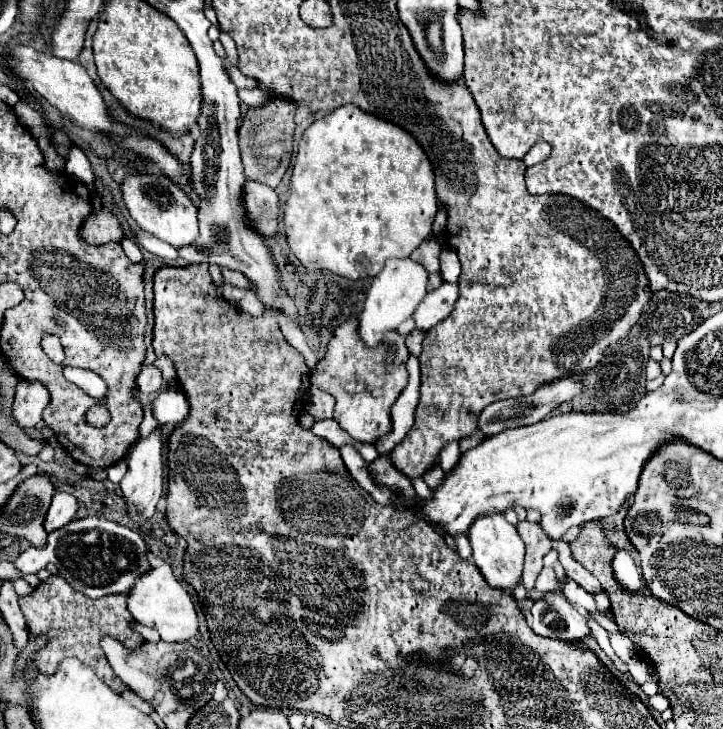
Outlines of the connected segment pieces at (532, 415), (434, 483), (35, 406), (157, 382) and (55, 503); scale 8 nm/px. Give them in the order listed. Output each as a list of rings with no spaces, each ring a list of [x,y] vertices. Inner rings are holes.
[[[559,379],[559,381],[553,381],[553,383],[541,385],[541,389],[537,389],[529,397],[517,397],[517,399],[509,399],[509,401],[497,401],[493,405],[487,405],[481,411],[481,415],[479,415],[479,429],[481,429],[483,435],[489,437],[489,435],[495,435],[495,433],[501,433],[503,429],[533,425],[533,423],[541,421],[543,417],[547,417],[563,401],[579,395],[581,393],[579,389],[581,389],[581,383],[579,381],[575,381],[575,379]]]
[[[439,465],[431,468],[430,470],[428,470],[424,476],[423,479],[426,482],[426,484],[432,488],[435,489],[437,488],[439,485],[441,485],[441,483],[443,482],[443,479],[445,478],[445,473],[443,472],[443,470],[439,467]]]
[[[19,381],[13,397],[13,419],[17,425],[27,431],[29,427],[37,427],[41,421],[41,413],[49,401],[49,391],[41,385],[29,385],[29,381]]]
[[[145,365],[137,375],[137,389],[141,393],[157,393],[161,389],[161,371],[153,365]]]
[[[55,493],[51,499],[51,507],[45,515],[43,529],[47,533],[51,533],[51,531],[67,525],[69,521],[73,521],[75,513],[77,513],[77,499],[69,493]]]

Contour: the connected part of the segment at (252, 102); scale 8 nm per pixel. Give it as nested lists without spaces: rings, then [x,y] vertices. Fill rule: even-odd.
[[[239,89],[239,101],[249,107],[255,107],[255,105],[269,103],[271,95],[265,91],[259,91],[259,89]]]

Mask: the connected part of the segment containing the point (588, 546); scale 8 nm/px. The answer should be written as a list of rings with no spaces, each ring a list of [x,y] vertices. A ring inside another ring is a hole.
[[[589,521],[581,527],[579,537],[571,543],[571,553],[575,561],[579,561],[591,575],[599,579],[613,605],[657,605],[657,599],[649,591],[631,593],[621,589],[613,579],[613,549],[605,539],[601,521]]]

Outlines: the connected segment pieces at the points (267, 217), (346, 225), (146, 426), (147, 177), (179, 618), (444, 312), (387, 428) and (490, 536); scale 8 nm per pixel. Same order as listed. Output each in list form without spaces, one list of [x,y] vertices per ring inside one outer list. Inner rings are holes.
[[[247,181],[245,185],[245,207],[249,209],[249,217],[253,217],[253,225],[265,233],[265,241],[273,241],[279,225],[279,199],[277,193],[261,183]]]
[[[345,105],[317,119],[303,133],[293,159],[289,199],[283,209],[287,243],[299,263],[309,269],[325,269],[347,279],[375,277],[387,259],[409,257],[429,235],[439,209],[435,179],[421,145],[397,125],[369,117],[355,105]]]
[[[147,405],[147,409],[145,409],[145,417],[143,417],[141,425],[139,425],[141,439],[145,439],[145,437],[155,429],[155,427],[157,427],[157,419],[151,415],[151,405]]]
[[[151,173],[127,175],[121,183],[121,197],[125,207],[129,209],[129,215],[143,231],[149,231],[151,235],[173,245],[175,249],[179,249],[181,245],[189,245],[193,243],[193,239],[197,239],[197,207],[191,203],[185,191],[181,191],[169,177]]]
[[[167,563],[149,569],[135,581],[127,595],[127,609],[137,623],[157,629],[163,641],[189,641],[199,629],[193,601],[187,589],[173,577],[171,565]]]
[[[445,283],[441,287],[437,287],[435,291],[427,293],[425,299],[419,303],[417,311],[413,313],[415,329],[429,331],[437,323],[441,323],[453,311],[457,297],[459,297],[457,283]]]
[[[357,319],[345,321],[335,329],[333,339],[327,345],[325,357],[313,371],[313,383],[335,397],[335,421],[359,443],[375,443],[391,433],[391,405],[403,393],[407,385],[405,361],[409,351],[405,337],[397,331],[387,333],[377,349],[365,349],[357,337]]]
[[[503,515],[483,517],[481,521],[473,523],[473,529],[469,529],[469,541],[473,547],[473,563],[479,567],[483,579],[493,589],[511,591],[521,583],[523,575],[523,557],[525,557],[525,545],[519,537],[517,529],[505,521]]]

